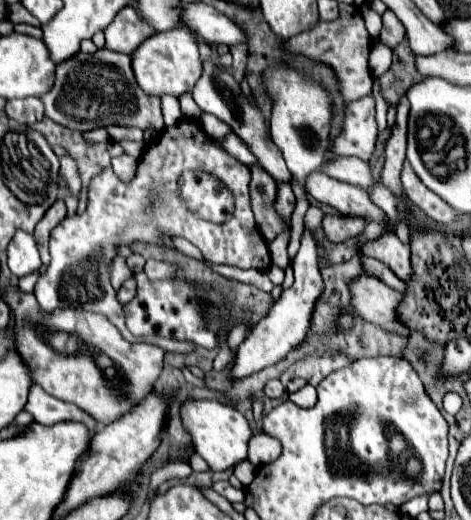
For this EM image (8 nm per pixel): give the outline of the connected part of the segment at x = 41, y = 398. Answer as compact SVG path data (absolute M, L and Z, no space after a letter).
M38 384L32 386L32 394L30 394L24 410L28 410L34 416L34 420L44 426L52 426L60 420L76 420L76 422L84 422L92 432L96 432L96 428L98 428L96 420L92 420L92 416L88 416L76 404L56 400L54 396L46 394Z

